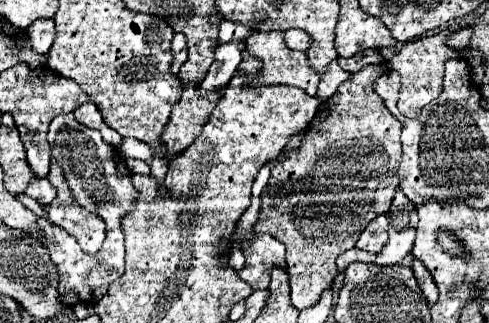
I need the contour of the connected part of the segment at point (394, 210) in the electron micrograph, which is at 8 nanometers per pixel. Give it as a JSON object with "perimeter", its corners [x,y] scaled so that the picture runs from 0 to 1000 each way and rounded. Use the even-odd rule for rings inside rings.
{"perimeter":[[[812,588],[804,632],[796,644],[791,675],[796,687],[796,743],[783,762],[779,780],[759,786],[742,774],[710,774],[689,799],[689,836],[693,848],[714,811],[763,811],[775,824],[804,824],[820,817],[820,805],[840,780],[845,743],[849,743],[849,706],[853,706],[853,656],[849,632],[828,613],[820,588]]]}

